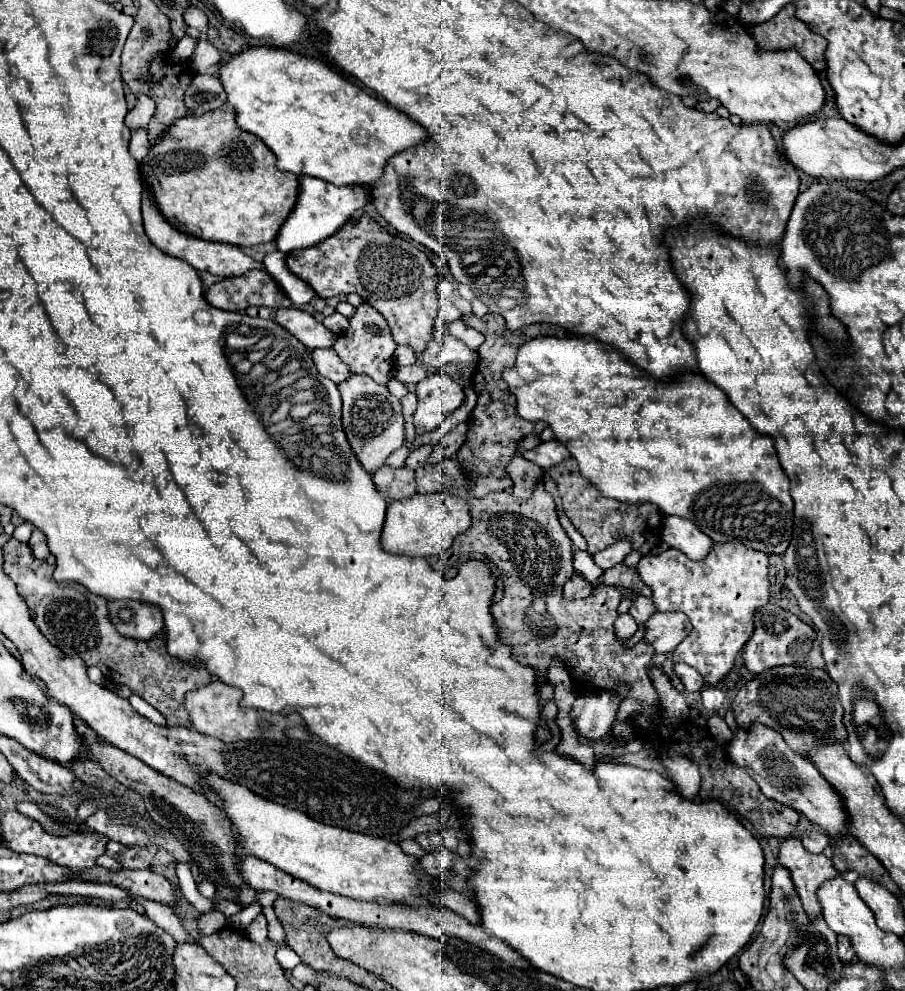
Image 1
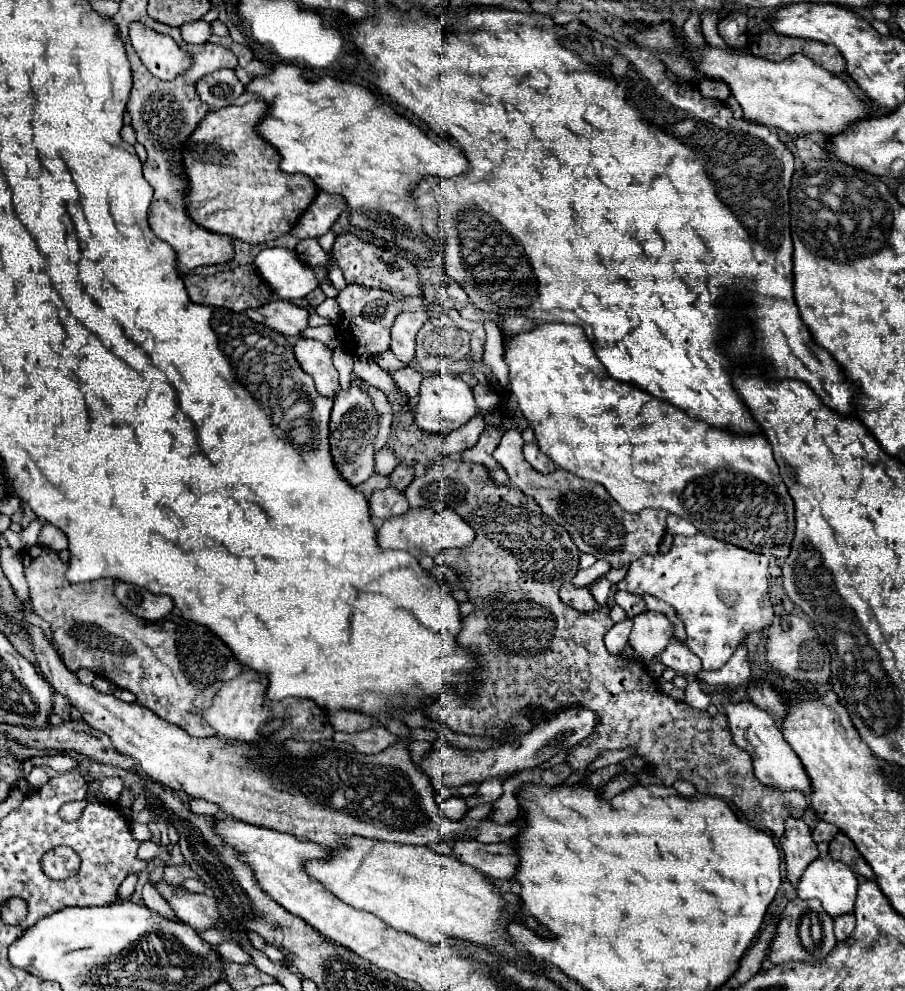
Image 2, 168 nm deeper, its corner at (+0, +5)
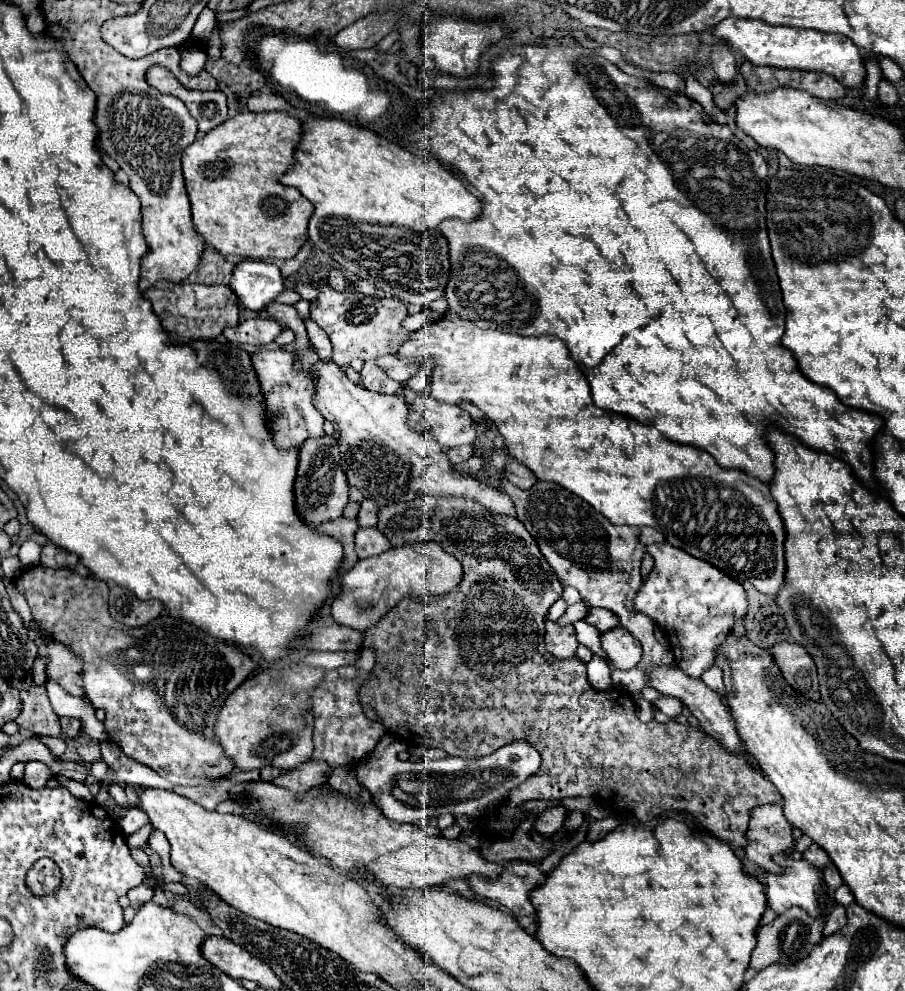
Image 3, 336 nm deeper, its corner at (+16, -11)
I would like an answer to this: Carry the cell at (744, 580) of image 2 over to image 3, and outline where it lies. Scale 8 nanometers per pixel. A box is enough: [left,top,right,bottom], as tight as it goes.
[634,544,748,678]

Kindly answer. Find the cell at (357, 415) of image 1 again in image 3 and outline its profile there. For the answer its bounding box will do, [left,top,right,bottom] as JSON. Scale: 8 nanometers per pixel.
[296,434,348,526]

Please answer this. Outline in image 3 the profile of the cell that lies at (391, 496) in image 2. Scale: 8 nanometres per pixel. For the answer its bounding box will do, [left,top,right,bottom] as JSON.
[354,526,392,558]

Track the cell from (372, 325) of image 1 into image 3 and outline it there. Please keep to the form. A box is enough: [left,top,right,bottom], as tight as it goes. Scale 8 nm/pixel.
[310,284,412,368]

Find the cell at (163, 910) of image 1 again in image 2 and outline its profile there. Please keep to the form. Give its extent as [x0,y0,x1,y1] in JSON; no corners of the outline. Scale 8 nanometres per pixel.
[216,942,254,964]

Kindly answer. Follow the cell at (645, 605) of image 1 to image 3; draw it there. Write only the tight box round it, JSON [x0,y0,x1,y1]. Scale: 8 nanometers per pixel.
[586,608,620,632]

